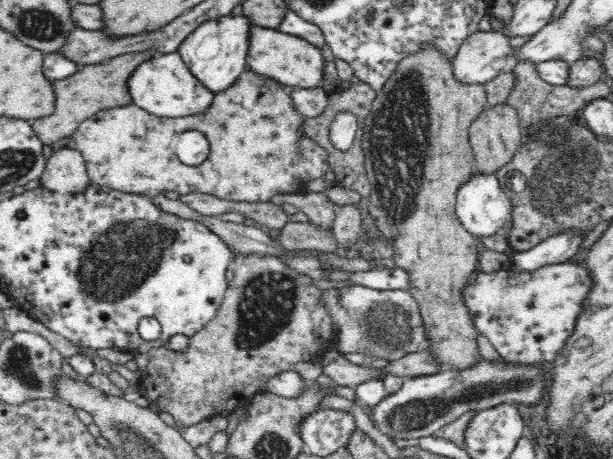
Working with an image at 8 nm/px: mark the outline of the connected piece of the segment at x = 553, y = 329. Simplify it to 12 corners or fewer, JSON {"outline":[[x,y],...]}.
{"outline":[[579,259],[463,288],[506,362],[546,365],[590,286]]}

